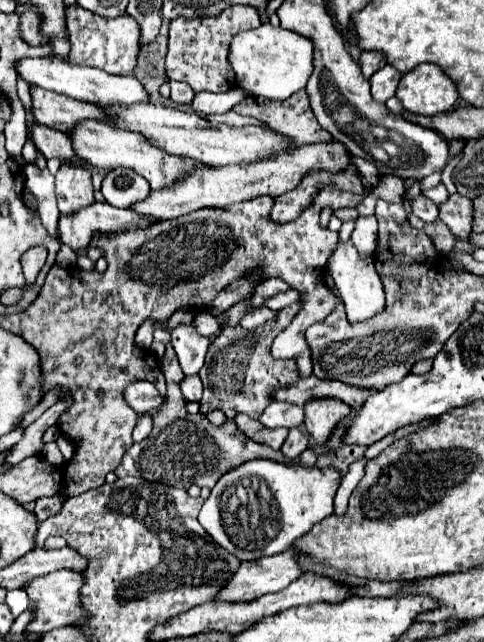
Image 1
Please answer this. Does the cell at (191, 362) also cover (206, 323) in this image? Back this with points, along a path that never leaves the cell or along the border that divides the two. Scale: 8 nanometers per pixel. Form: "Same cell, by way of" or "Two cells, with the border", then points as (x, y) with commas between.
Two cells, with the border (193, 323), (193, 325), (198, 329), (198, 332), (200, 334), (209, 337)

